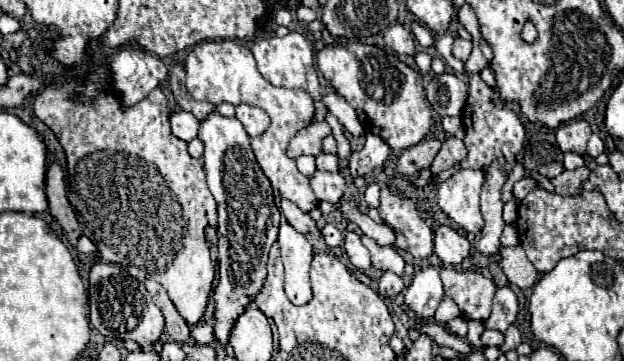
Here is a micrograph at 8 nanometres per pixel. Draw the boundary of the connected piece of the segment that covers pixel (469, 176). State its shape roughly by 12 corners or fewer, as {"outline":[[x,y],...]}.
{"outline":[[481,170],[441,186],[441,210],[471,234],[483,228]]}

